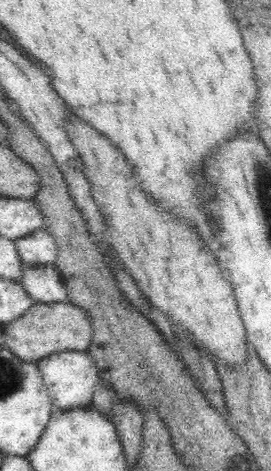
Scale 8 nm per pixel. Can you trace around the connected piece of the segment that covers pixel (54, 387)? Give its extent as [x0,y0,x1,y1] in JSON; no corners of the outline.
[36,351,99,411]

